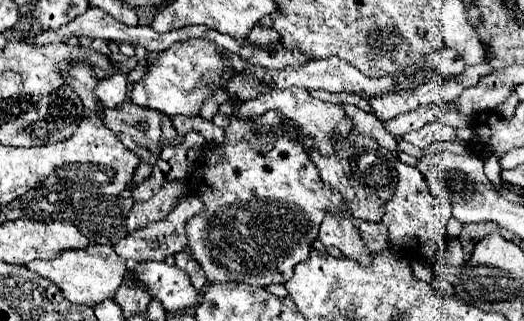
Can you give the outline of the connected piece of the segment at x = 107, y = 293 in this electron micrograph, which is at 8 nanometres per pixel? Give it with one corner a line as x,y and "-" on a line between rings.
88,245
84,249
68,249
60,253
56,259
42,261
36,259
32,263
26,263
26,267
40,277
56,283
56,287
62,291
62,295
70,303
84,303
84,305
96,305
104,299
112,299
120,283
126,275
126,263
114,253
112,245

